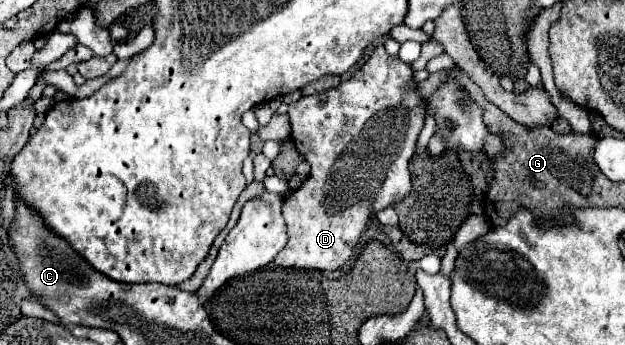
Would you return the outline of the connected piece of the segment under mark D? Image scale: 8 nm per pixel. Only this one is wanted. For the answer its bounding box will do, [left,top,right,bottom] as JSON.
[273,44,425,272]

